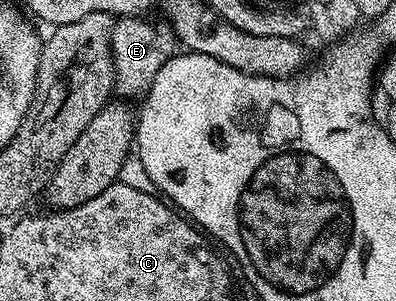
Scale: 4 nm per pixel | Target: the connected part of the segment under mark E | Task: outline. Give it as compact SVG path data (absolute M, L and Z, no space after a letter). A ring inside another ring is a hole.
M147 16L138 17L121 17L113 20L112 38L110 39L110 47L112 48L112 62L114 63L114 71L116 72L116 84L114 86L117 94L121 93L121 98L132 99L128 97L143 98L147 94L148 89L154 83L154 75L158 75L158 71L162 71L162 67L175 57L178 52L178 42L176 32L172 30L171 24L167 20L164 21L147 21Z

